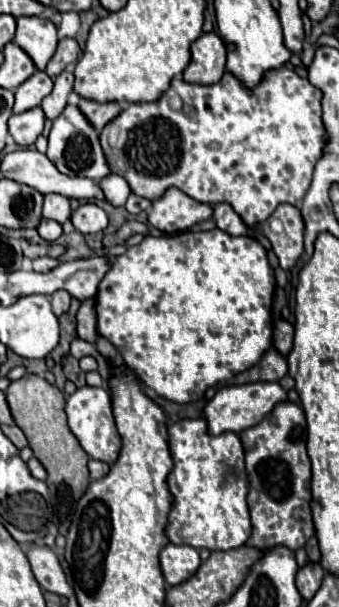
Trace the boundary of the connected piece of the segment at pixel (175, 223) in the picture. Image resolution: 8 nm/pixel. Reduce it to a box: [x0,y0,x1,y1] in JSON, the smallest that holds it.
[148,187,212,231]

